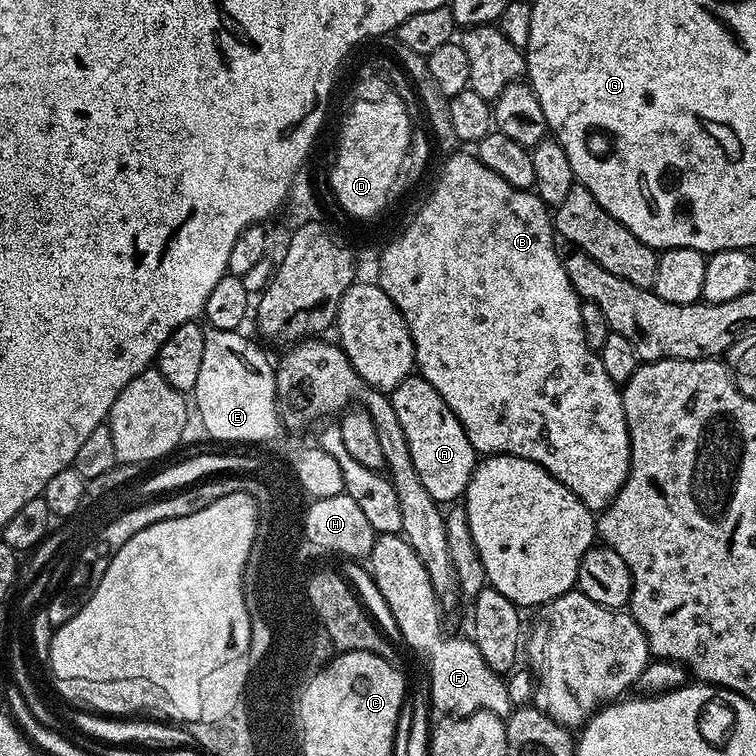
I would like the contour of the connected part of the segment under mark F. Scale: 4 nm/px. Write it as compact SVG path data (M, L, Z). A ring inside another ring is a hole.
M378 534L371 554L368 557L370 570L374 584L384 600L397 630L400 632L406 645L410 646L416 653L425 658L430 674L430 692L428 698L431 707L440 710L443 715L454 718L463 718L476 712L496 713L499 717L507 719L514 707L514 701L510 696L499 673L490 670L486 666L485 659L482 658L481 651L478 650L475 641L469 637L460 638L458 636L448 637L442 633L439 612L442 612L442 605L437 598L433 583L430 582L430 574L427 573L421 559L418 558L416 551L408 544L403 535Z

